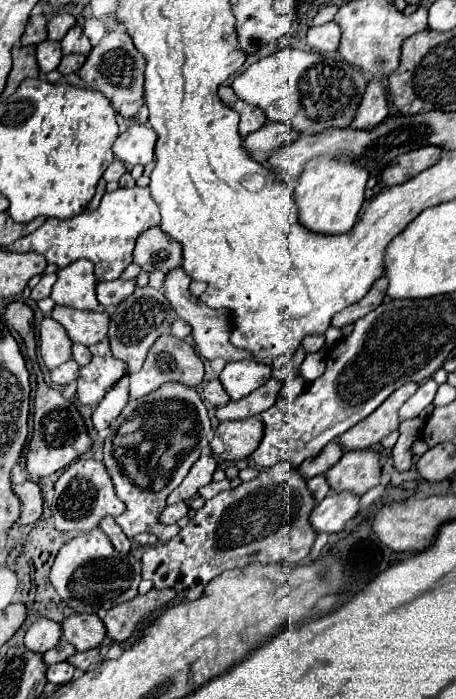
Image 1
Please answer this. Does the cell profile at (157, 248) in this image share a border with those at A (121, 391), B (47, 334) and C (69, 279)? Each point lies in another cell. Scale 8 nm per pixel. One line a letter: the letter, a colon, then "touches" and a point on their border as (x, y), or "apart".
A: apart
B: apart
C: apart

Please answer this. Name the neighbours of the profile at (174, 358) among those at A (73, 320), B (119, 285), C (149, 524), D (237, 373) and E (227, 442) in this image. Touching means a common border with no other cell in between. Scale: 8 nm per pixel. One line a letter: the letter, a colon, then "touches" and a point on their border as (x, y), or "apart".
A: apart
B: apart
C: touches (163, 385)
D: apart
E: apart

